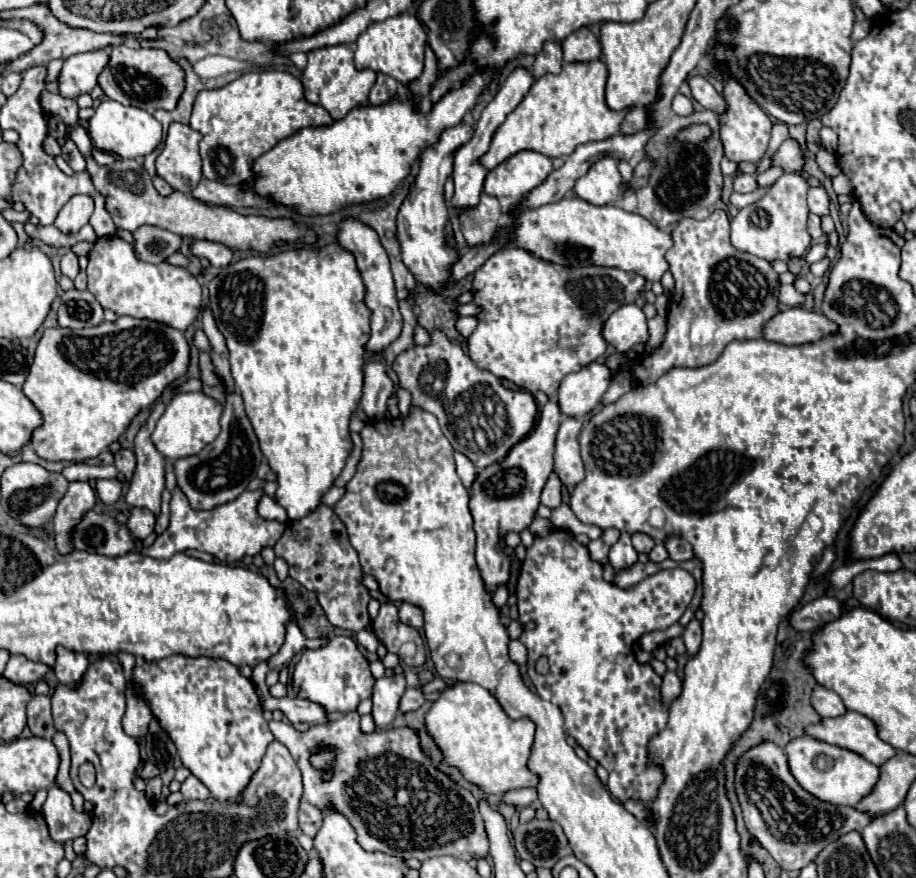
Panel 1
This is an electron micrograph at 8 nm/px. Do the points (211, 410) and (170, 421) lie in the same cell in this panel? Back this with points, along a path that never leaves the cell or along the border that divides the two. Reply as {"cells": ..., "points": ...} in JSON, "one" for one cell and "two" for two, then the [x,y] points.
{"cells":"one","points":[[191,417]]}

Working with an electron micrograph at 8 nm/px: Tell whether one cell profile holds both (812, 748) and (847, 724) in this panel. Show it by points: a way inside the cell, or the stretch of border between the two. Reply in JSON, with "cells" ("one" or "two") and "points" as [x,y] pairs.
{"cells":"two","points":[[805,736],[819,739],[824,741],[824,743],[830,743],[830,745],[843,747],[855,753]]}

